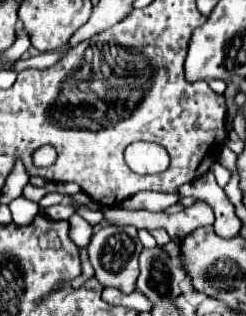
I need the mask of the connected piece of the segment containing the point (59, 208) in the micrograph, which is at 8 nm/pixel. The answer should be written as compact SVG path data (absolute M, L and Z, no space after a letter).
M55 204L55 206L49 206L43 210L43 214L51 220L67 220L71 214L73 214L73 208L67 206L67 204Z

